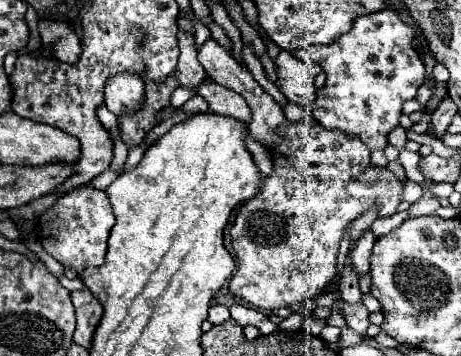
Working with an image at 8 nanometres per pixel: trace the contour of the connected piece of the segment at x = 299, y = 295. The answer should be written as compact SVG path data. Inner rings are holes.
M316 120L288 122L282 128L282 134L286 136L286 142L270 150L274 158L274 172L264 178L258 194L240 206L230 230L232 248L238 258L238 268L228 284L230 292L246 304L266 312L308 300L318 292L318 288L324 288L336 272L336 250L346 224L364 214L372 204L380 204L380 216L394 214L402 202L404 186L386 168L372 168L370 152L358 138L326 130Z

